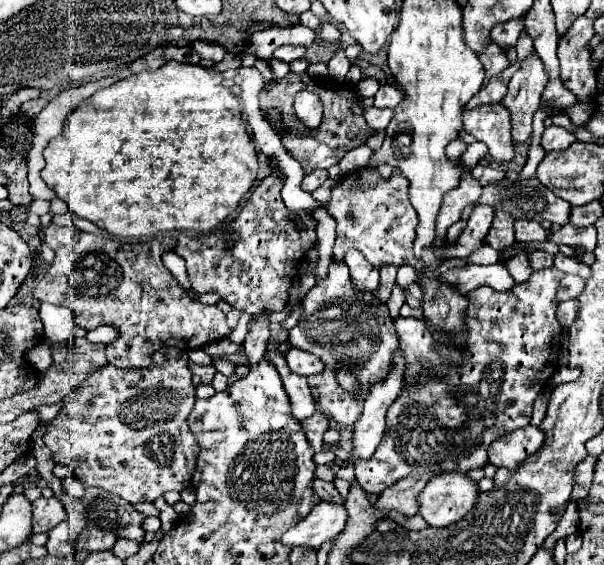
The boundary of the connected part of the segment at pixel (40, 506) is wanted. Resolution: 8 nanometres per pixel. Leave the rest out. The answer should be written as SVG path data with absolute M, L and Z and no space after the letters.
M57 497L33 501L33 533L43 533L65 521L65 509Z

